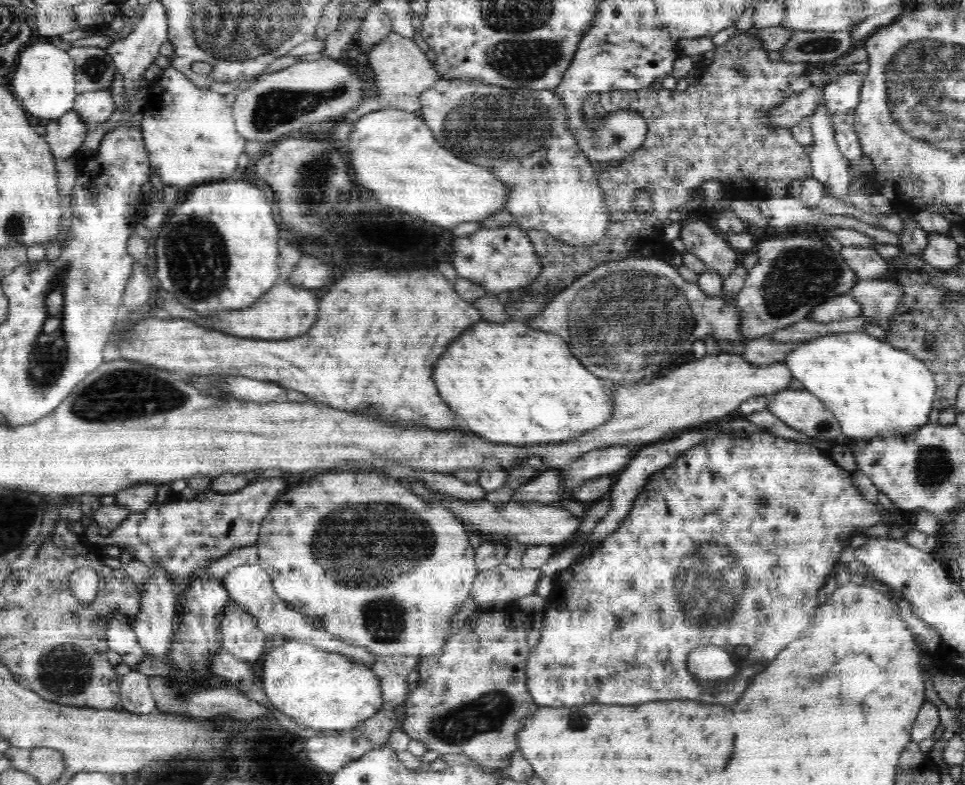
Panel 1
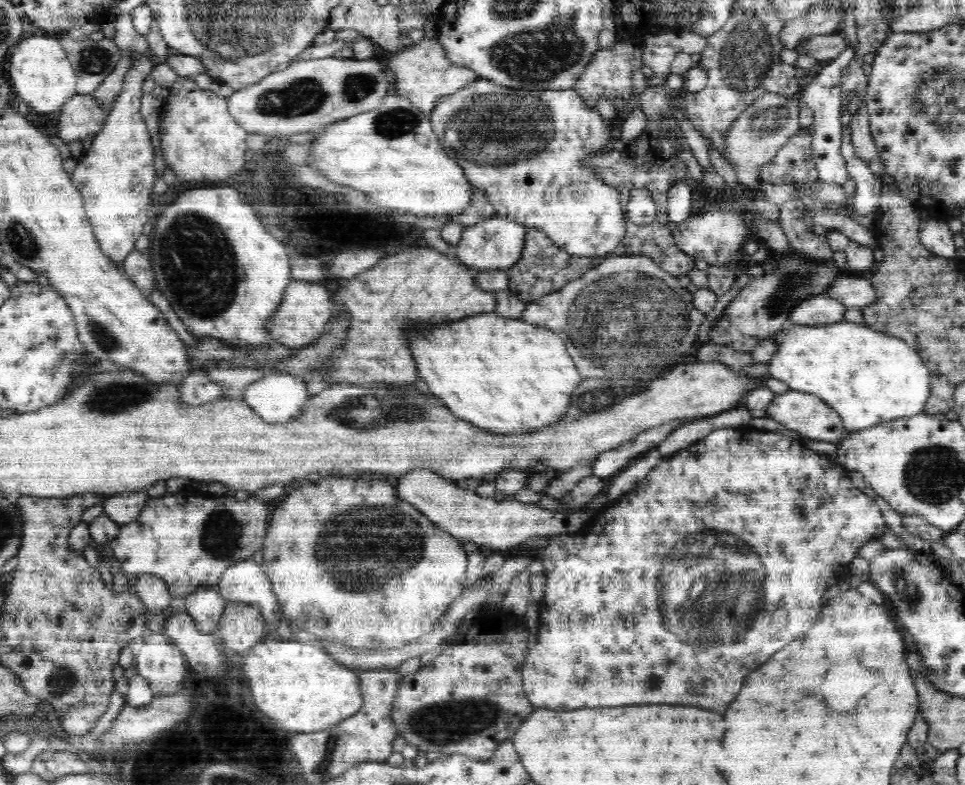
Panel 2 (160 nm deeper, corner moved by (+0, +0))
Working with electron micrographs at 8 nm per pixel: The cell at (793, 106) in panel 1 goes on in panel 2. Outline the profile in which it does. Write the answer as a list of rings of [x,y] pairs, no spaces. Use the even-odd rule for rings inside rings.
[[[766,93],[753,105],[748,106],[734,121],[733,128],[729,132],[728,153],[733,158],[738,183],[747,190],[753,191],[757,188],[760,168],[766,162],[770,162],[775,152],[780,151],[790,138],[801,130],[799,114],[802,104],[800,97]]]

